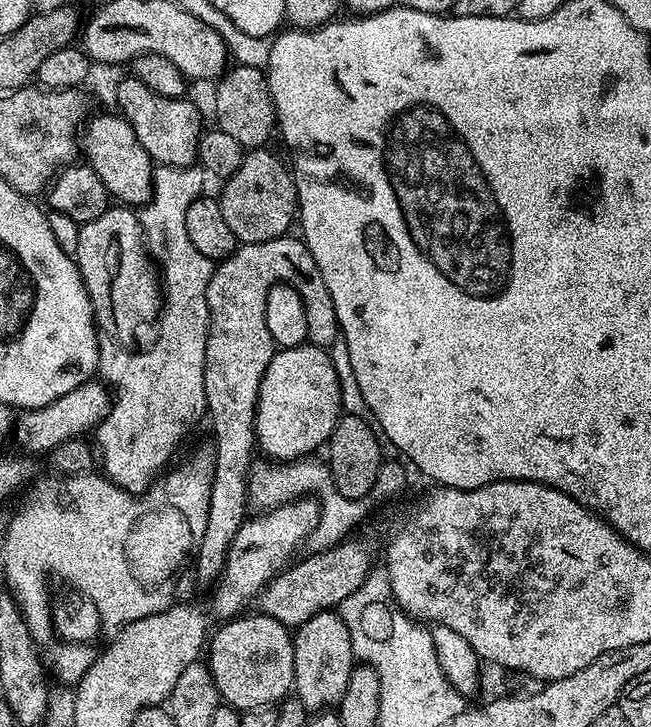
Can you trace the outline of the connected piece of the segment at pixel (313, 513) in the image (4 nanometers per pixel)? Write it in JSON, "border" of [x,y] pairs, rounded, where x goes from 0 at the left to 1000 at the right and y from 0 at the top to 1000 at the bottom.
{"border":[[[485,685],[444,688],[421,699],[401,703],[399,710],[376,714],[375,722],[359,735],[359,746],[350,758],[344,783],[326,814],[326,842],[333,854],[349,856],[367,846],[379,831],[386,832],[401,812],[450,774],[461,747],[478,739],[479,730],[492,721],[492,691]]]}

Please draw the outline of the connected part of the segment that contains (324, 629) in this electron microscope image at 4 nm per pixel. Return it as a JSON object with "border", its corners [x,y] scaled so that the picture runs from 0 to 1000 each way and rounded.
{"border":[[[521,840],[490,842],[482,850],[464,856],[453,865],[449,887],[455,934],[452,957],[472,977],[504,977],[521,970],[544,917],[538,867],[531,867],[531,856],[525,856]]]}

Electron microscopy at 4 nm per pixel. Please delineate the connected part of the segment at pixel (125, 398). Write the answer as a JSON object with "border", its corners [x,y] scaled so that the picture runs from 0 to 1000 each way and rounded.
{"border":[[[246,228],[235,235],[233,274],[214,287],[212,296],[215,318],[221,322],[226,340],[249,381],[249,428],[243,436],[243,450],[238,453],[240,469],[223,484],[209,484],[204,490],[184,479],[160,476],[154,480],[151,517],[175,541],[175,549],[172,563],[144,590],[144,611],[151,618],[152,637],[154,633],[160,637],[158,653],[177,663],[183,671],[192,671],[204,680],[223,675],[241,659],[243,651],[253,642],[250,638],[269,624],[270,615],[281,608],[283,598],[316,572],[316,536],[312,534],[312,499],[316,498],[321,442],[316,399],[329,363],[310,349],[304,349],[304,344],[298,344],[298,337],[292,334],[286,322],[286,289],[292,289],[296,278],[315,263],[313,248],[316,249],[316,238],[306,228]]]}

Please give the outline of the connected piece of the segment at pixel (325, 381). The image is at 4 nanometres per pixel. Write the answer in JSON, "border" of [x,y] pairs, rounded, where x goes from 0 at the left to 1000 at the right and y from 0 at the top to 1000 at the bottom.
{"border":[[[469,470],[450,479],[432,479],[421,484],[402,517],[395,545],[392,609],[399,622],[402,619],[409,626],[419,627],[419,634],[424,635],[478,629],[484,623],[479,622],[484,616],[496,618],[502,612],[524,571],[521,514],[516,513],[513,498],[499,480]]]}

